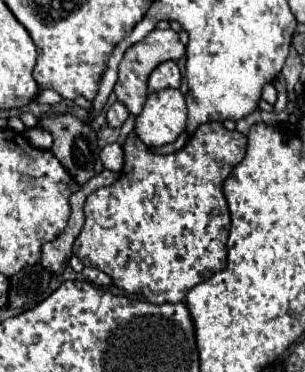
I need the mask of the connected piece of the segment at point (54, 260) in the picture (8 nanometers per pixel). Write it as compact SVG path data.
M103 170L101 174L93 176L89 182L85 182L77 192L71 194L69 202L71 202L71 218L67 222L67 228L51 242L47 242L43 248L41 248L41 264L53 272L53 274L61 274L71 258L71 248L73 248L73 242L77 238L77 234L81 232L83 228L83 222L85 222L85 216L83 216L83 204L85 204L85 198L101 188L101 186L109 186L117 180L117 174L115 172L109 172L109 170Z

